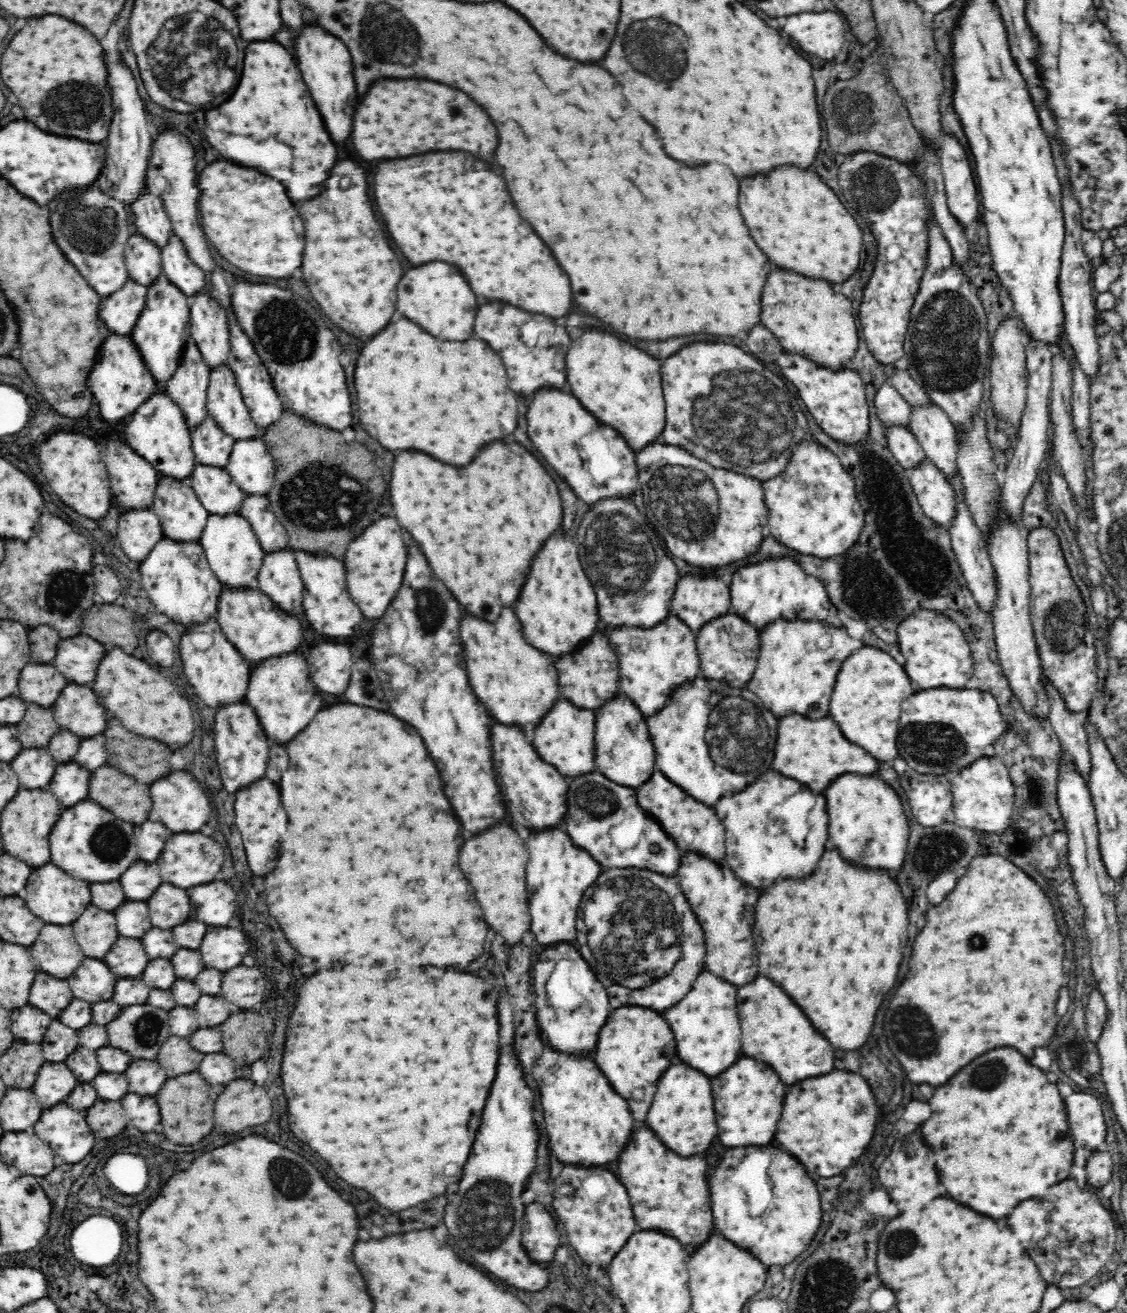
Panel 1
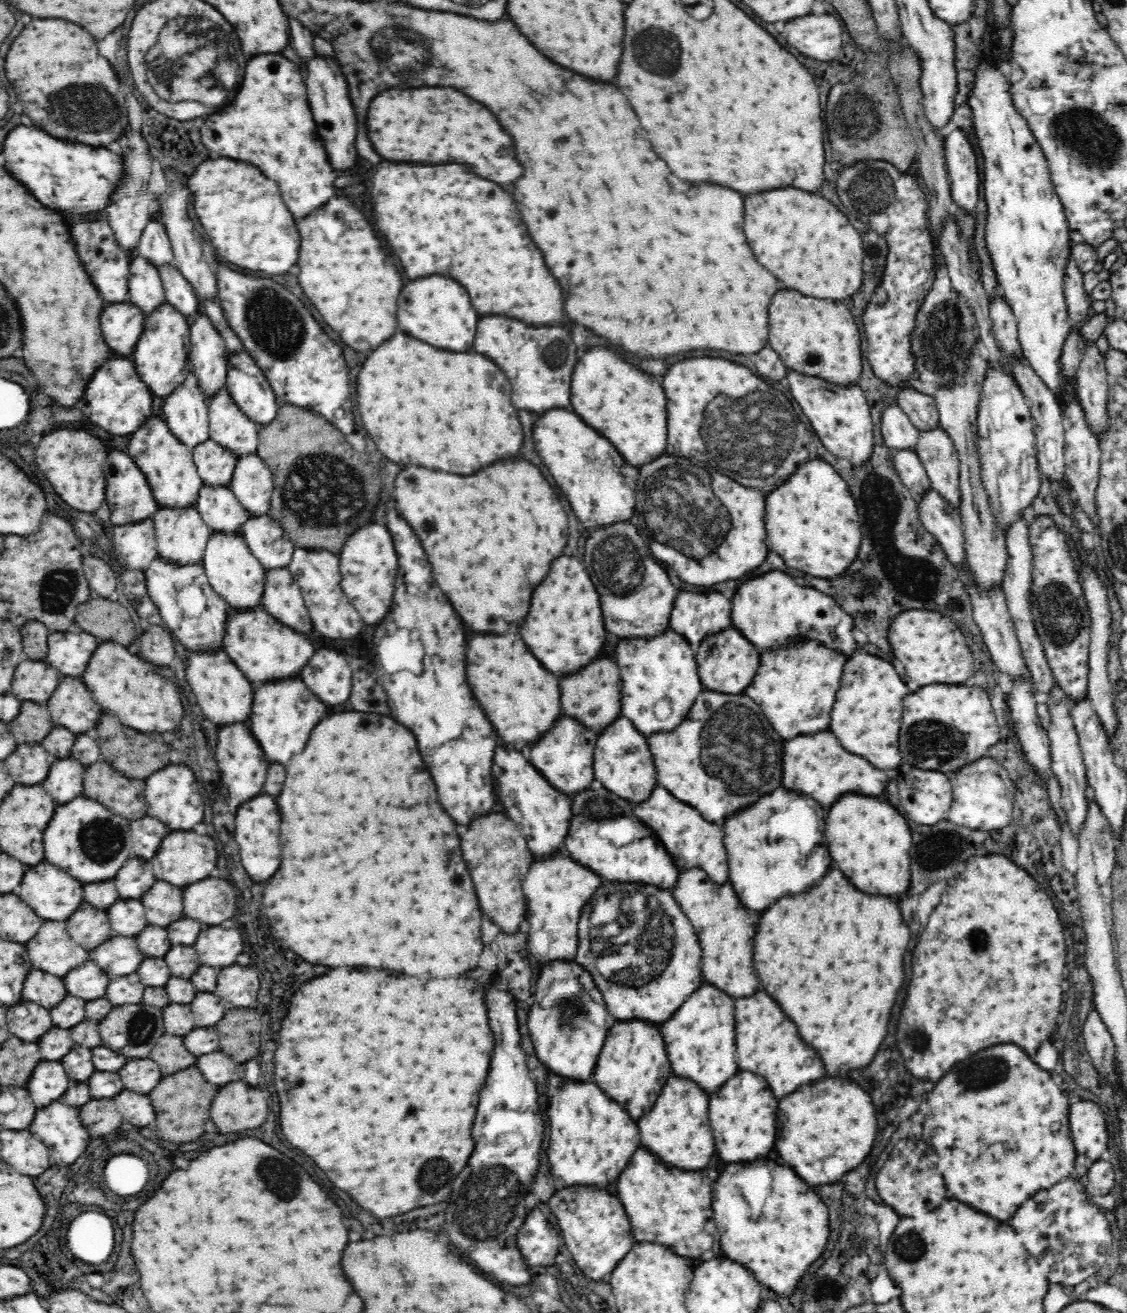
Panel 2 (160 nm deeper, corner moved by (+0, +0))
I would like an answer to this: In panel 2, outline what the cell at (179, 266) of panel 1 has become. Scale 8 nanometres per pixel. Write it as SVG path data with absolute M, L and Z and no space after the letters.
M173 262L170 265L161 266L158 272L165 290L166 303L184 315L185 319L196 312L201 312L198 297L192 290L192 285L180 275L180 271L174 267Z

